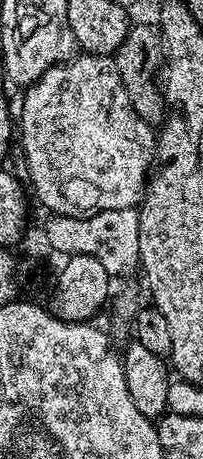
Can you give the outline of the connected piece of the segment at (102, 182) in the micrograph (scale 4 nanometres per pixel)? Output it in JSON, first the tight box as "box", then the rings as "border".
{"box":[18,54,156,216],"border":[[[87,54],[73,55],[72,59],[56,64],[40,80],[27,85],[24,101],[20,104],[18,112],[18,144],[24,147],[24,164],[28,167],[28,176],[32,179],[32,188],[36,196],[49,209],[49,213],[58,216],[93,216],[102,214],[106,210],[132,210],[144,199],[144,190],[150,179],[150,169],[156,160],[156,137],[153,125],[148,124],[135,113],[134,106],[130,104],[126,86],[122,86],[122,78],[116,73],[116,62],[112,56],[89,56]]]}

